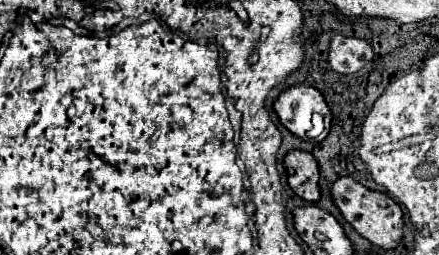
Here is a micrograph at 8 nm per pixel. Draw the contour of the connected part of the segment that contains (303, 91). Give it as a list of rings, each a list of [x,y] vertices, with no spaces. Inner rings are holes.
[[[289,86],[285,88],[273,102],[273,110],[279,116],[281,124],[295,134],[301,140],[307,140],[307,130],[311,128],[311,114],[319,112],[325,118],[325,130],[323,134],[317,138],[317,142],[321,142],[331,128],[331,112],[321,96],[319,90],[315,90],[313,86]]]

